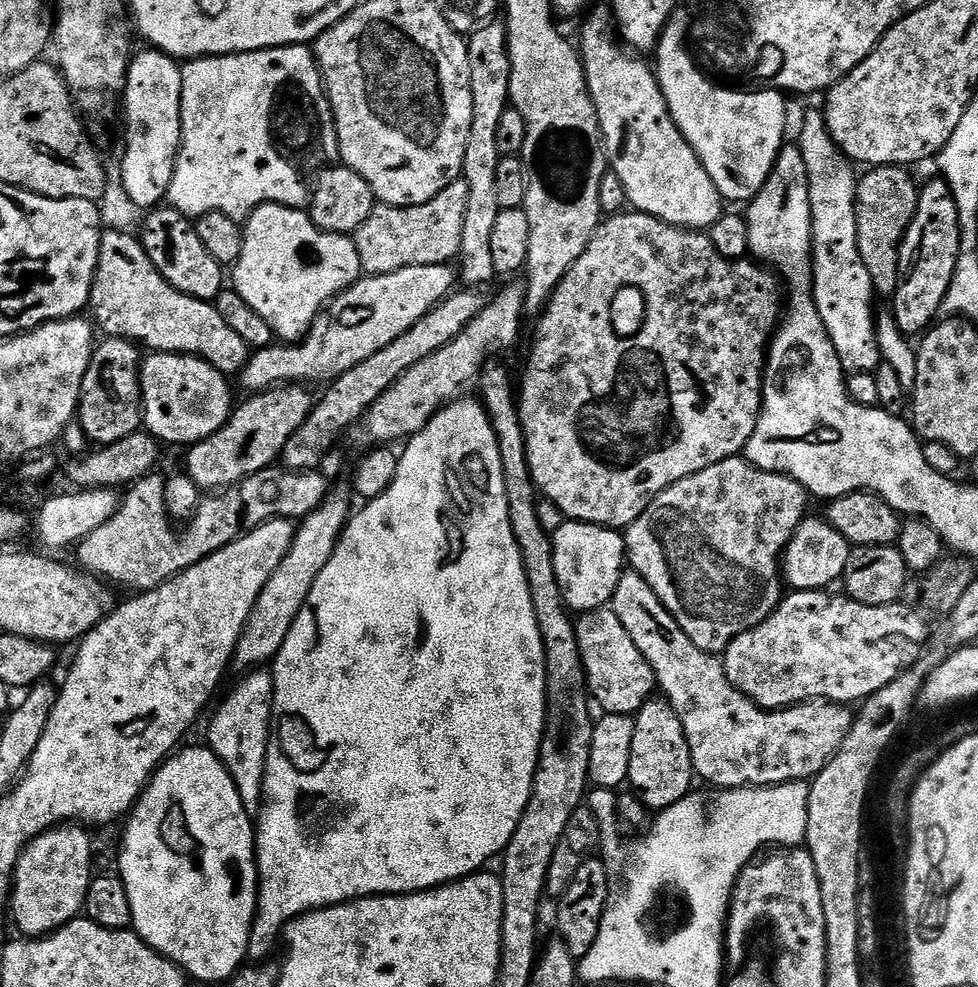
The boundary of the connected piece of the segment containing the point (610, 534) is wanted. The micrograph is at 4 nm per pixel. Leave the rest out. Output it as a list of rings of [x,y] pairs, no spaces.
[[[566,522],[552,536],[552,553],[554,554],[554,574],[558,578],[558,586],[564,595],[565,605],[573,613],[583,614],[611,605],[614,590],[618,590],[620,577],[626,571],[624,537],[617,529],[604,528],[601,524]]]

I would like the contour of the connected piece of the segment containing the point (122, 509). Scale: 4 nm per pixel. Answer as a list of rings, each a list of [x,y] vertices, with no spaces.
[[[149,474],[143,480],[135,481],[134,486],[127,489],[128,497],[119,501],[114,515],[80,541],[78,564],[83,571],[113,585],[121,584],[124,588],[136,588],[132,590],[140,592],[157,588],[176,575],[175,560],[164,552],[164,543],[170,538],[170,520],[164,507],[166,480],[156,475]]]

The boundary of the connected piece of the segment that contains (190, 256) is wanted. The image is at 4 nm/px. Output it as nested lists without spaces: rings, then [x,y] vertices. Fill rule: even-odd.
[[[157,206],[143,217],[142,230],[143,228],[144,236],[142,235],[142,243],[144,249],[148,251],[150,262],[154,262],[154,266],[162,274],[162,278],[166,278],[166,282],[170,282],[170,286],[174,286],[174,290],[178,290],[187,296],[193,296],[199,300],[209,302],[215,301],[216,297],[225,291],[225,265],[219,264],[216,259],[206,251],[206,246],[202,246],[202,238],[198,238],[198,230],[196,229],[195,223],[193,223],[189,217],[183,216],[179,210],[174,207]]]

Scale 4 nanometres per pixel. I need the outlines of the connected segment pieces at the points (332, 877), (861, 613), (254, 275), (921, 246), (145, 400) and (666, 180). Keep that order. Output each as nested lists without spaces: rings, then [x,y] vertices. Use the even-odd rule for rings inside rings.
[[[461,398],[453,400],[451,404],[437,412],[429,424],[414,437],[407,441],[406,447],[400,452],[400,465],[398,474],[386,490],[378,498],[367,501],[360,513],[349,519],[348,525],[340,540],[336,543],[334,554],[330,562],[318,574],[310,594],[306,598],[304,608],[298,614],[294,626],[290,626],[290,634],[286,634],[286,642],[282,642],[280,653],[271,661],[272,673],[272,723],[270,725],[270,739],[268,741],[268,761],[264,764],[264,790],[262,793],[262,811],[258,816],[256,828],[256,867],[260,870],[260,899],[257,901],[256,921],[252,927],[252,937],[248,943],[248,960],[264,962],[276,948],[276,932],[283,933],[287,925],[305,912],[315,912],[322,908],[331,908],[337,904],[346,904],[366,896],[390,896],[393,894],[411,894],[414,892],[427,892],[454,880],[462,880],[473,875],[485,867],[487,860],[501,855],[512,836],[518,830],[518,822],[526,810],[532,797],[532,783],[536,777],[536,769],[540,762],[540,744],[546,735],[546,717],[548,715],[548,671],[544,657],[544,643],[542,634],[538,630],[538,618],[534,610],[534,602],[530,594],[530,586],[526,578],[526,570],[522,562],[522,554],[518,542],[514,538],[514,530],[510,526],[510,506],[506,498],[506,482],[502,470],[502,454],[498,446],[498,438],[492,429],[492,422],[485,412],[483,403],[479,399],[468,400]]]
[[[817,590],[815,592],[789,591],[784,599],[781,600],[779,608],[776,609],[774,614],[770,614],[770,618],[766,622],[762,622],[751,632],[738,634],[738,638],[734,638],[734,642],[730,642],[728,649],[722,653],[724,672],[728,675],[729,682],[740,689],[745,696],[749,696],[759,708],[767,708],[769,710],[794,708],[798,704],[807,704],[809,701],[852,706],[855,700],[855,704],[863,702],[876,691],[882,690],[888,683],[894,682],[901,672],[907,671],[921,659],[920,647],[928,640],[928,628],[924,625],[925,617],[915,607],[912,608],[907,608],[904,602],[887,604],[886,606],[866,606],[865,604],[859,604],[858,601],[849,598],[847,595],[831,596],[825,590]]]
[[[261,204],[243,225],[244,245],[238,262],[231,269],[234,290],[270,322],[273,333],[284,342],[299,342],[308,335],[316,317],[340,293],[361,279],[360,255],[355,239],[339,232],[321,232],[307,211],[286,208],[282,204]]]
[[[935,179],[920,188],[916,216],[904,234],[904,243],[900,245],[900,271],[903,279],[896,288],[896,295],[890,300],[891,315],[895,316],[898,326],[909,338],[919,337],[937,319],[935,316],[941,315],[946,290],[950,290],[954,266],[960,253],[958,206],[945,180]]]
[[[152,354],[149,357],[140,370],[143,427],[165,445],[191,446],[213,436],[234,411],[224,373],[195,356]]]
[[[599,6],[593,7],[591,11],[587,13],[588,21],[584,24],[584,33],[580,36],[580,44],[578,40],[578,48],[582,53],[582,59],[584,61],[584,75],[588,77],[588,92],[592,95],[592,101],[596,107],[596,113],[600,119],[600,133],[604,135],[604,150],[608,154],[608,162],[611,171],[618,174],[618,178],[622,178],[622,186],[626,186],[626,194],[628,195],[629,205],[635,211],[644,212],[648,216],[653,216],[659,220],[665,220],[668,224],[674,225],[675,228],[690,228],[693,230],[707,230],[711,228],[714,222],[718,222],[718,218],[724,215],[726,211],[725,201],[722,199],[720,192],[714,186],[714,182],[710,178],[710,174],[706,174],[706,170],[702,166],[702,162],[696,156],[696,151],[688,144],[688,139],[680,133],[680,128],[674,122],[674,118],[668,113],[668,103],[664,101],[664,95],[660,89],[660,82],[656,79],[655,71],[651,67],[648,68],[643,64],[640,59],[635,55],[629,54],[623,47],[616,48],[617,37],[611,36],[608,31],[613,31],[613,14],[611,7],[604,6],[604,8],[599,8]]]

